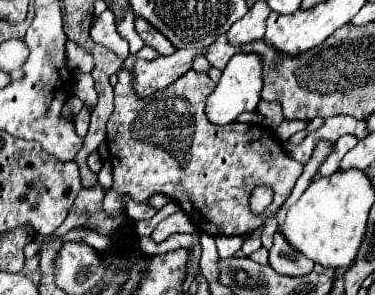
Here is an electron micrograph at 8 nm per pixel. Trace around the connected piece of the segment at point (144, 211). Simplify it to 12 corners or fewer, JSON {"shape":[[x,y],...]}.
{"shape":[[123,196],[126,212],[132,220],[148,220],[156,214],[148,204],[132,202]]}

